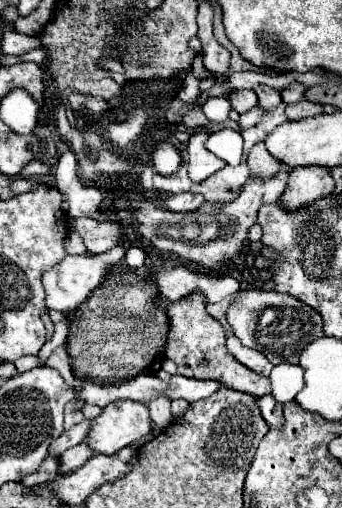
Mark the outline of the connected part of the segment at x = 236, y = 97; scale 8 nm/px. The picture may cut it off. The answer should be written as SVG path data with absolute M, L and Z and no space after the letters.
M236 89L236 91L228 93L228 101L230 101L232 109L238 113L246 113L248 109L258 105L258 97L252 89Z

